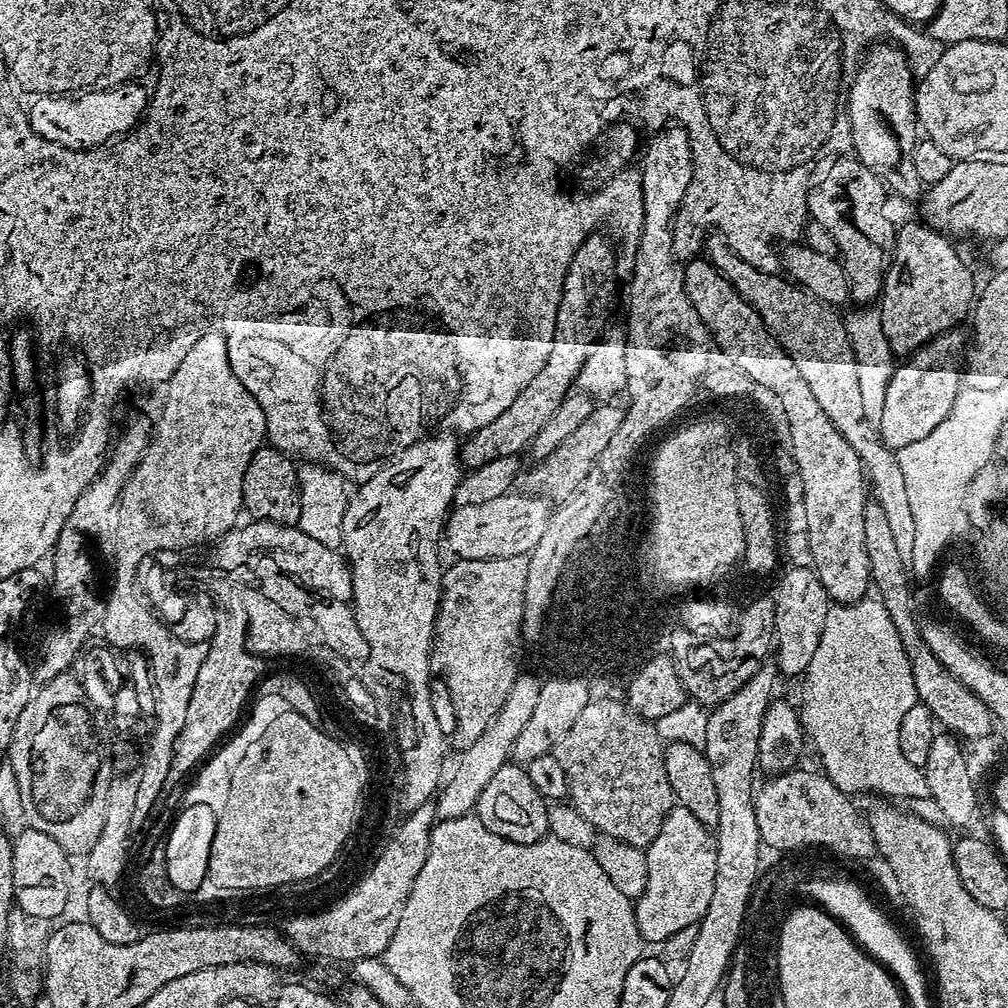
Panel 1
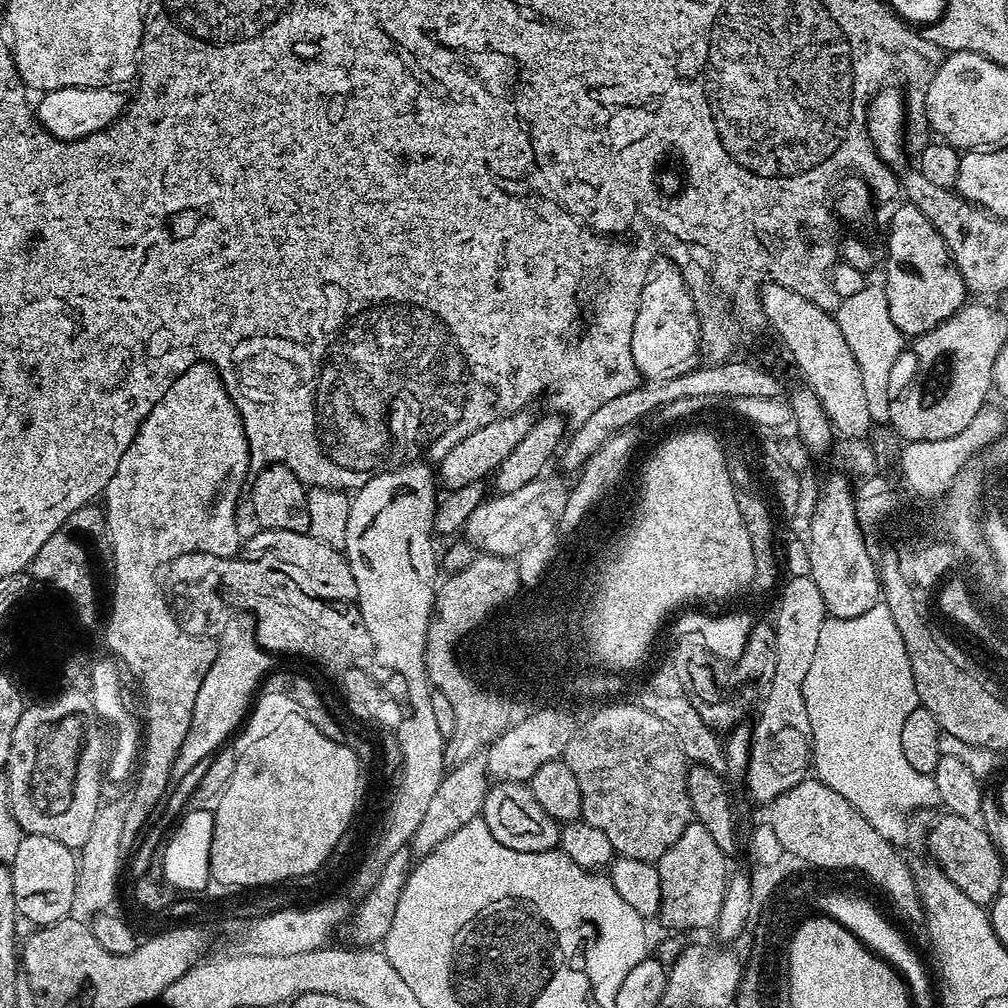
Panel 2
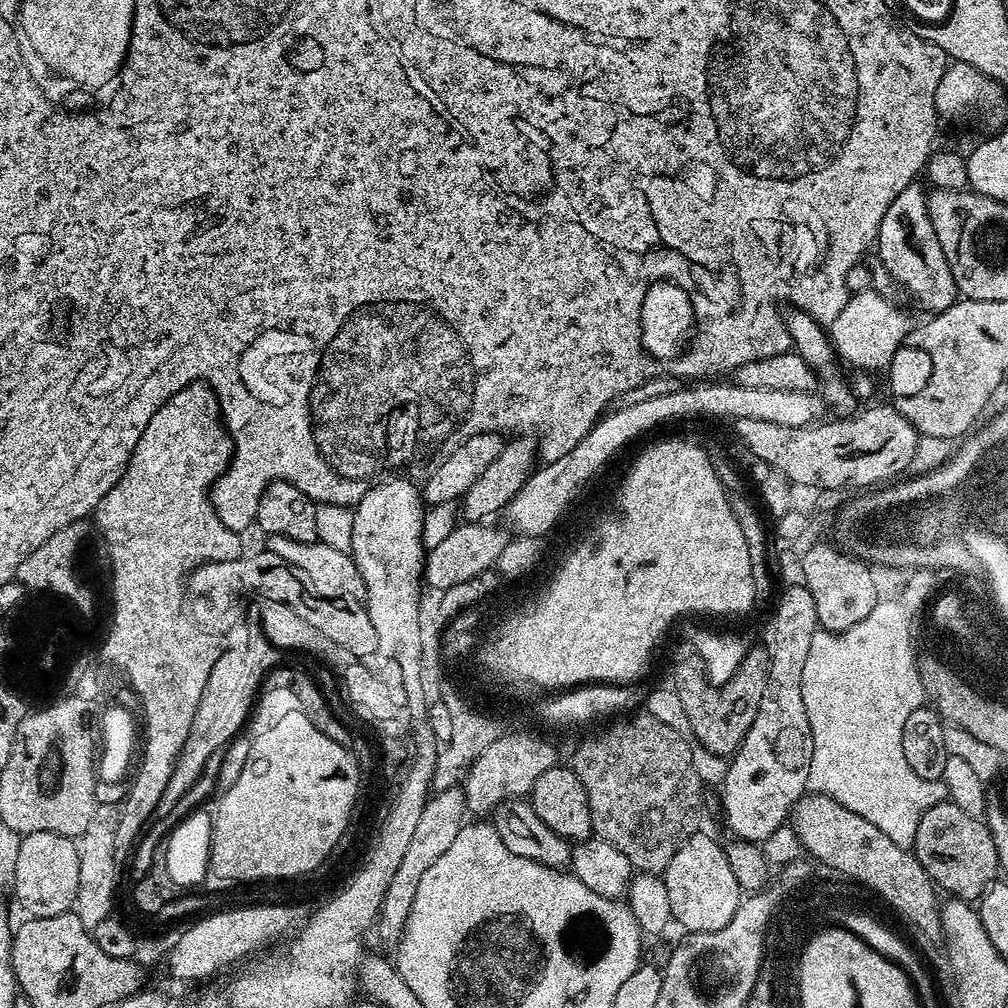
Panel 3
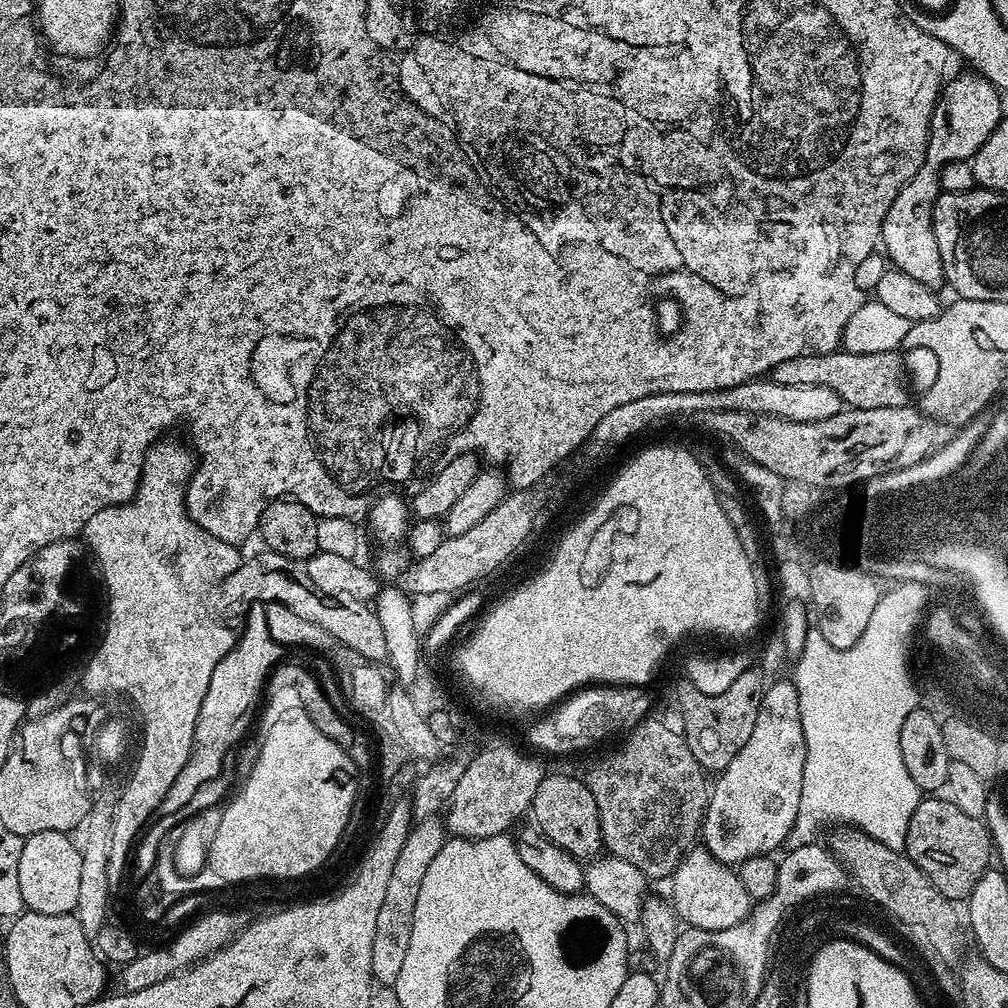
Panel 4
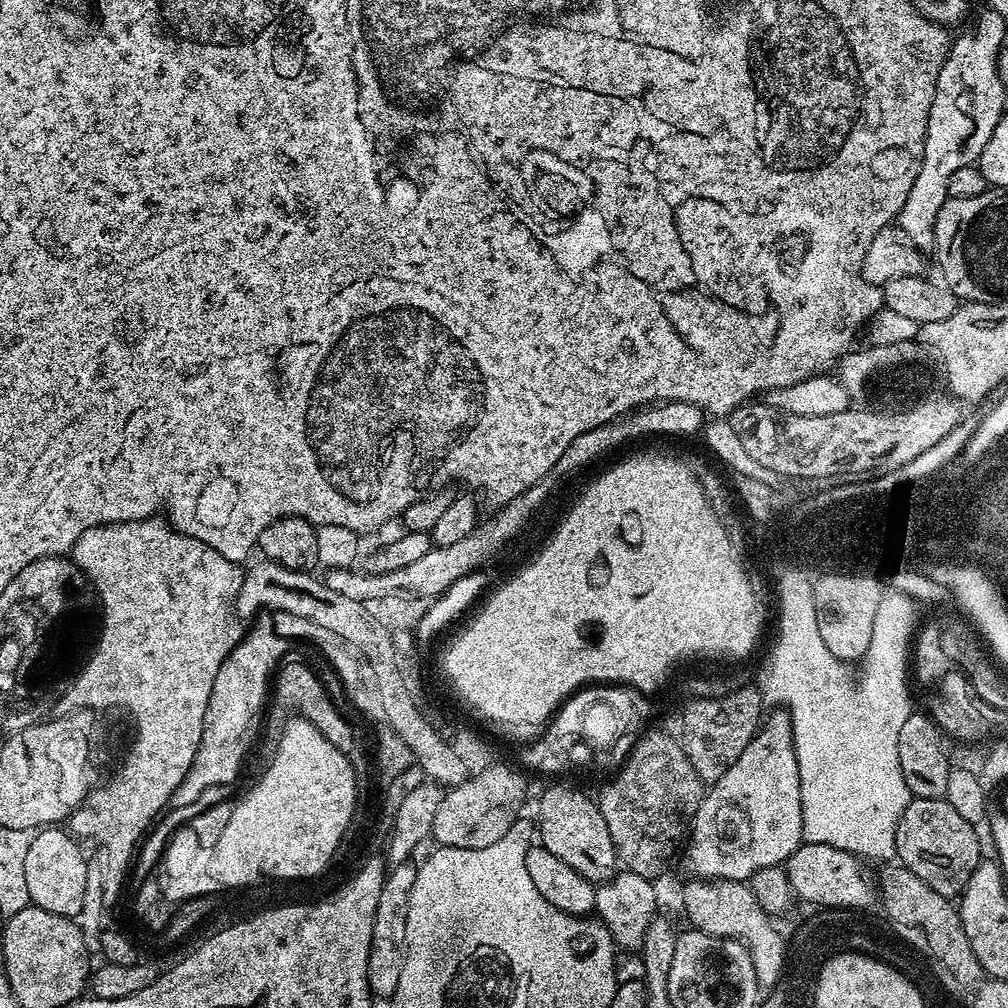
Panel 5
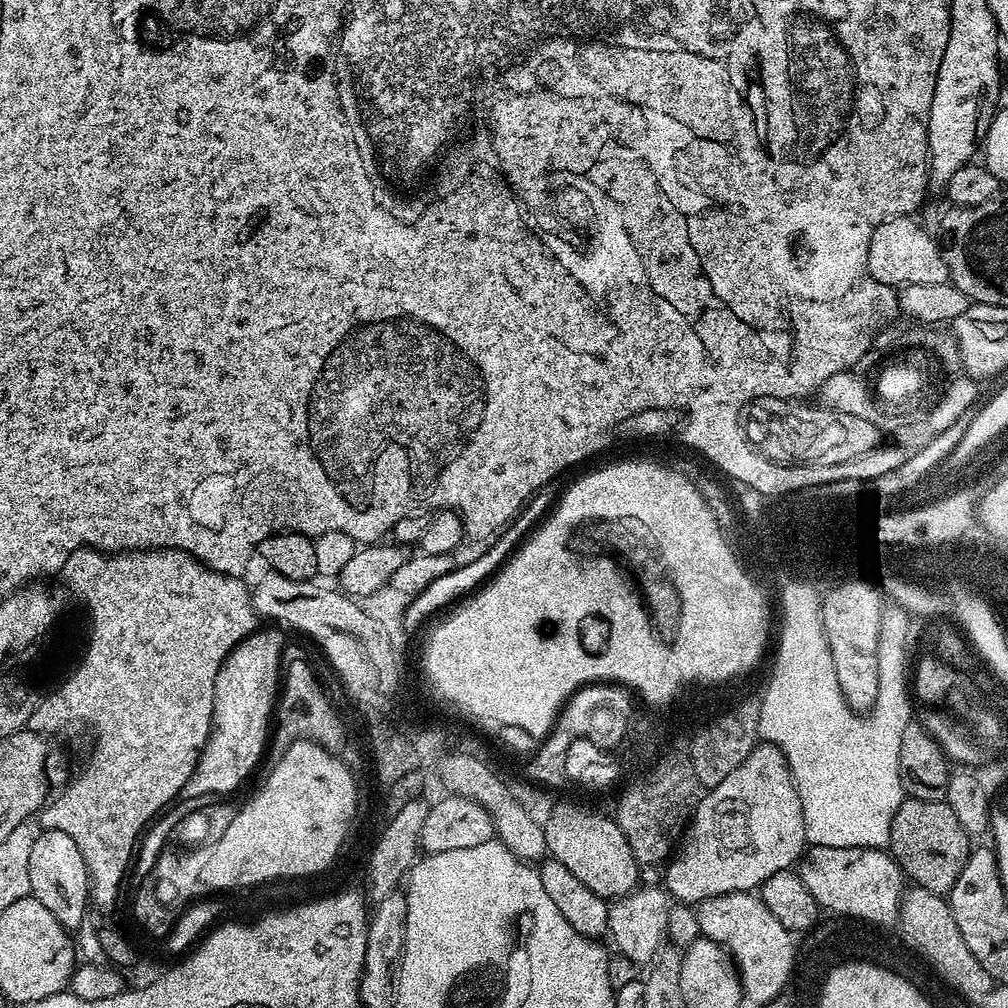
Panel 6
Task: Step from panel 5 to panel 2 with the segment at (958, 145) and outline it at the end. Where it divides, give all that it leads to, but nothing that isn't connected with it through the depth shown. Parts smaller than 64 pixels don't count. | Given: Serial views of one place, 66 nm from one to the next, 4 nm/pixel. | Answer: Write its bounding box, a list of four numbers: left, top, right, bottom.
[882,202,966,338]

